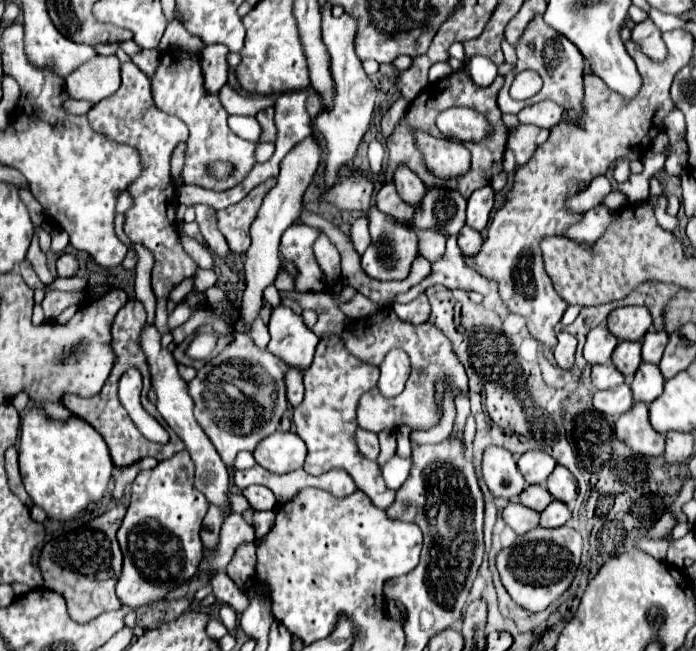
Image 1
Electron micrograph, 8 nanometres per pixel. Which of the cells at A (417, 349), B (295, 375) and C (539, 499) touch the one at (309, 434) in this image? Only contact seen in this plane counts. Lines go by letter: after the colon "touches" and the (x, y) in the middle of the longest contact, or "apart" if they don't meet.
A: touches (355, 355)
B: touches (303, 390)
C: apart

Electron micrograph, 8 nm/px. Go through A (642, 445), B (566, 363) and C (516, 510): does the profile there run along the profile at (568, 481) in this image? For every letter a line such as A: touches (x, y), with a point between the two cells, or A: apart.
A: apart
B: apart
C: apart

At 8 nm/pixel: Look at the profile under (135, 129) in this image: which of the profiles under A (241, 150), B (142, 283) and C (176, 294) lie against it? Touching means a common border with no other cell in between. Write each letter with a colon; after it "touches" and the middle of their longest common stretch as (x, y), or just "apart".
A: touches (167, 113)
B: touches (150, 277)
C: touches (176, 285)

